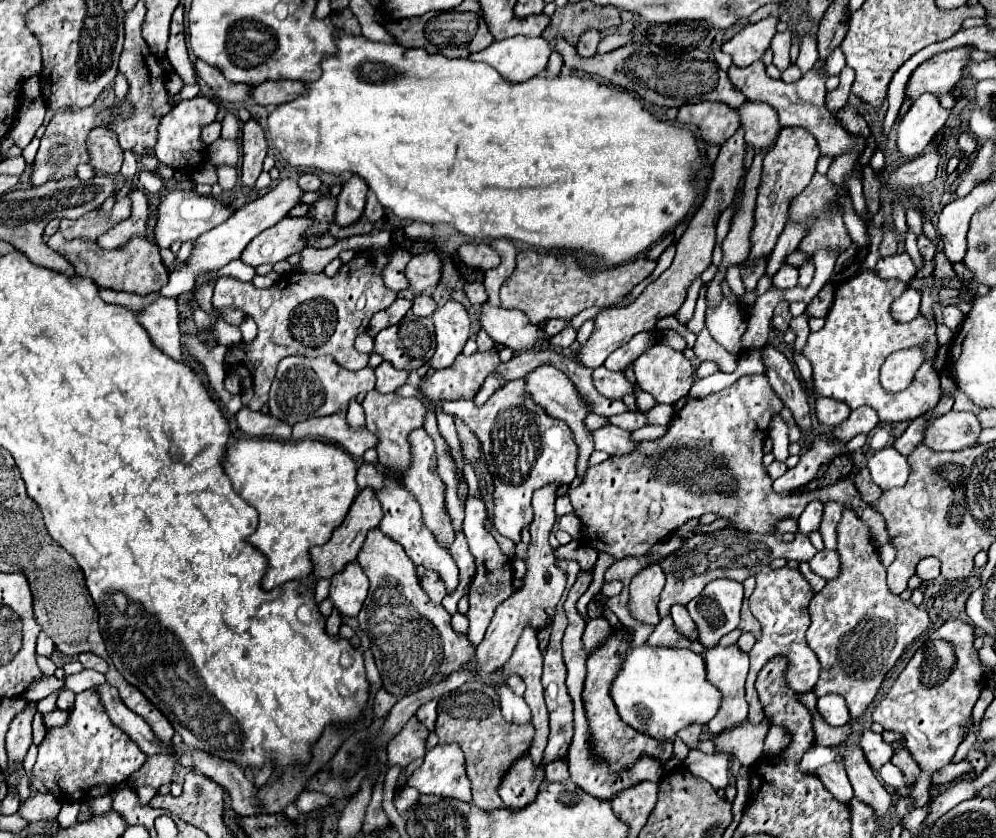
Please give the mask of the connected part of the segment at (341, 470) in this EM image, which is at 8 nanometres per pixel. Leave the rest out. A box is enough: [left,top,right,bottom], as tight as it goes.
[224,438,358,590]

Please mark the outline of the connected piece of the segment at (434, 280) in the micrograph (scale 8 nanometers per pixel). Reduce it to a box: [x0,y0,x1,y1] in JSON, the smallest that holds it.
[406,252,440,294]

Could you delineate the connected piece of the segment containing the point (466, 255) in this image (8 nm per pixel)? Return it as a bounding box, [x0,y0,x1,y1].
[458,242,500,270]

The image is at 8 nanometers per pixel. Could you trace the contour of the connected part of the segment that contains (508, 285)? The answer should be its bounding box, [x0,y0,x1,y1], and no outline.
[500,248,656,324]

